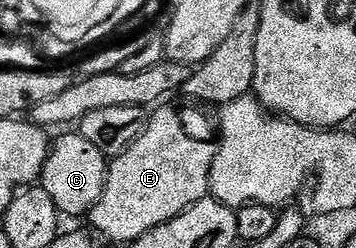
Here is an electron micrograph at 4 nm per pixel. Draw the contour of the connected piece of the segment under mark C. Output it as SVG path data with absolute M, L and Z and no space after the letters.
M68 130L65 136L55 137L49 147L48 157L40 175L38 184L54 198L54 206L65 217L91 213L92 207L100 201L104 189L104 179L108 176L109 157L98 150L98 146L86 142L79 131Z

